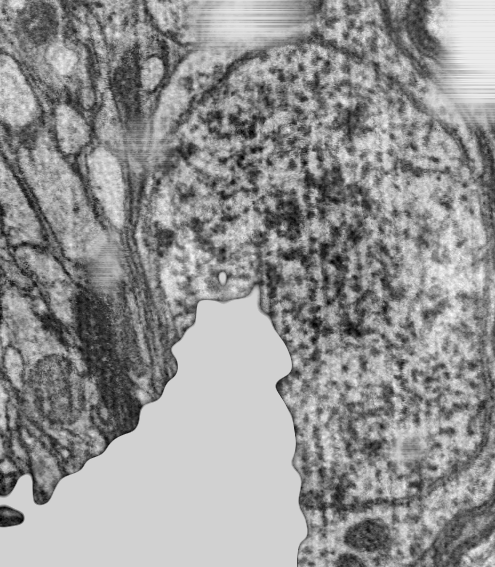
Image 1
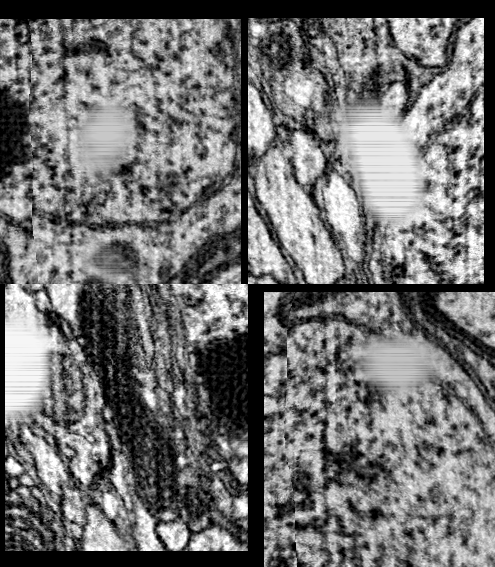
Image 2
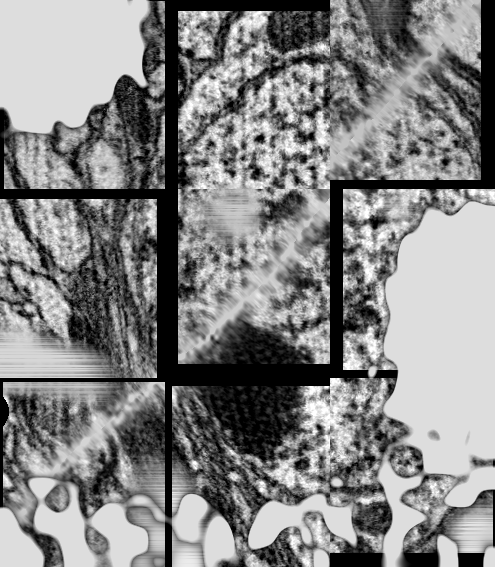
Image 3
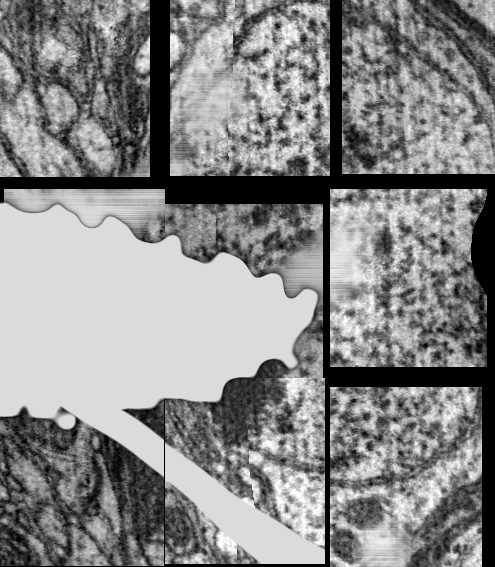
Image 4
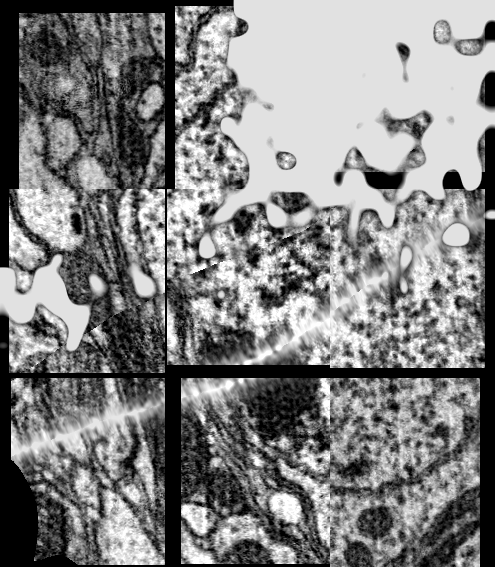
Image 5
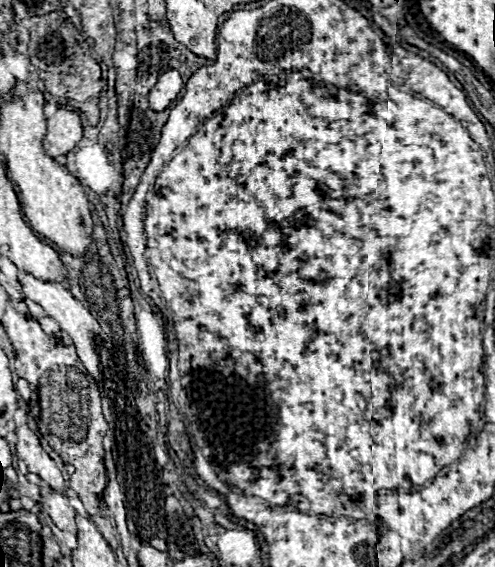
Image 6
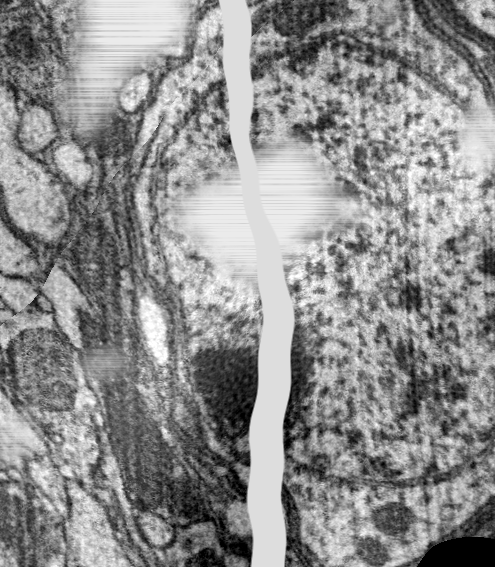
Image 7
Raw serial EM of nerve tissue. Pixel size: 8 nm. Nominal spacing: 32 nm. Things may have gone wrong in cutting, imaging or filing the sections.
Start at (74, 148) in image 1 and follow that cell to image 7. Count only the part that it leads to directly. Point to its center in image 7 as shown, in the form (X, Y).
(37, 129)

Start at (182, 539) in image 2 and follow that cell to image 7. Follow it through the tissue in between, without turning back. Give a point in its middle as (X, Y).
(154, 529)

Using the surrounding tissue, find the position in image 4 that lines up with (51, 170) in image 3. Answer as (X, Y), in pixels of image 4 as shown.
(46, 150)

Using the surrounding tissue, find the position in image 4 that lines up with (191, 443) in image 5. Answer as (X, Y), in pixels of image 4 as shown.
(149, 479)

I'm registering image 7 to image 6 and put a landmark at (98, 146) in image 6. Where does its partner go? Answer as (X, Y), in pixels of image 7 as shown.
(74, 144)

